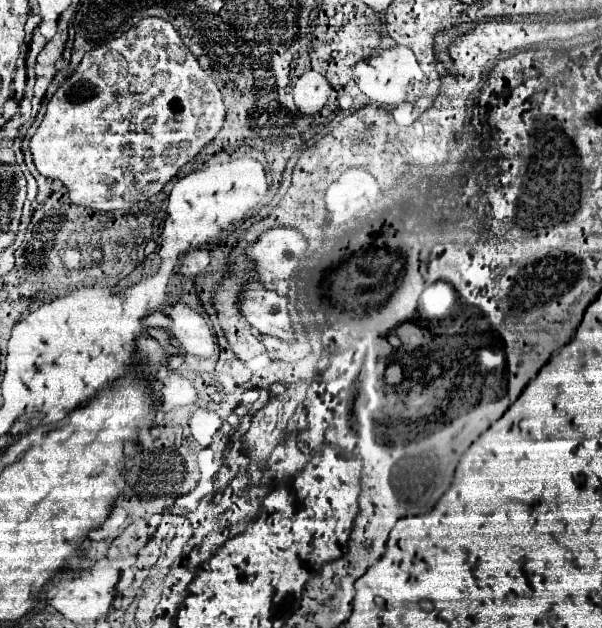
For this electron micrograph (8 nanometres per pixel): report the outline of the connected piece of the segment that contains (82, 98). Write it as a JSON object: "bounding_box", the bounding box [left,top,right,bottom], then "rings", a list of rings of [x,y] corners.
{"bounding_box":[30,18,224,212],"rings":[[[144,18],[120,38],[84,54],[76,72],[48,102],[46,116],[30,138],[32,162],[42,176],[62,182],[74,204],[104,212],[126,210],[158,194],[186,162],[216,138],[224,116],[218,86],[180,42],[174,26],[162,18]]]}

